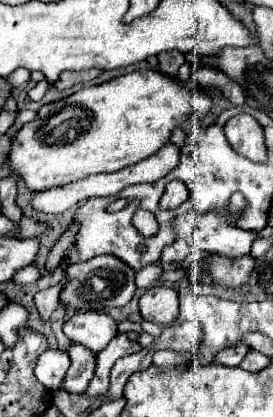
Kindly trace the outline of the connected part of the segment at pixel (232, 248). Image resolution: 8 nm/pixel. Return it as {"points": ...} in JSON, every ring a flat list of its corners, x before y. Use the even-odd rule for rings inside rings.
{"points":[[231,194,227,209,221,213,217,210,207,212,207,214,183,214,175,220,177,226,177,234,179,238,189,240,195,248,207,252,207,254,221,254,221,256,229,256,229,258,237,258,237,256,245,256,251,250,253,240,257,238,257,234,249,234,249,230,239,230,235,226,235,214,239,214,239,210,243,210,243,194]]}

